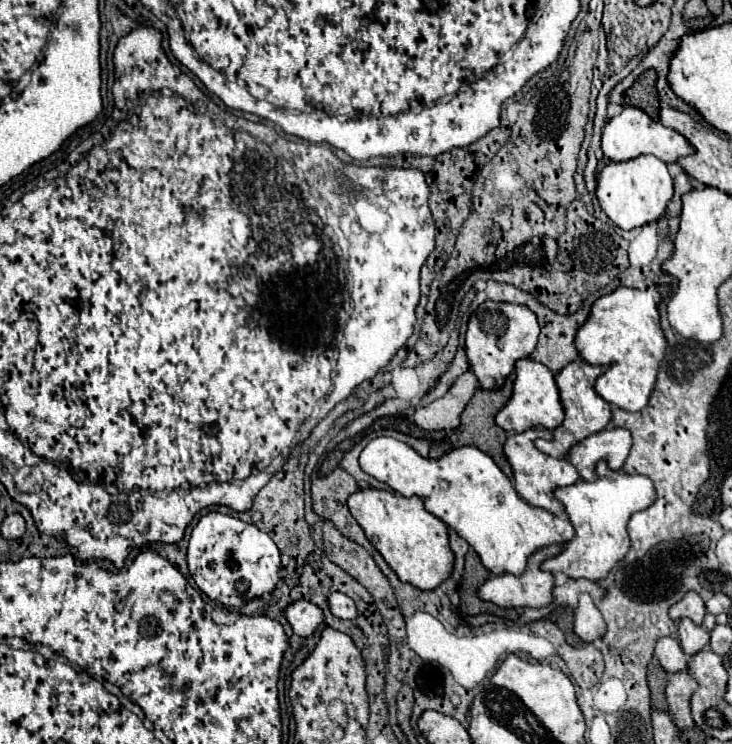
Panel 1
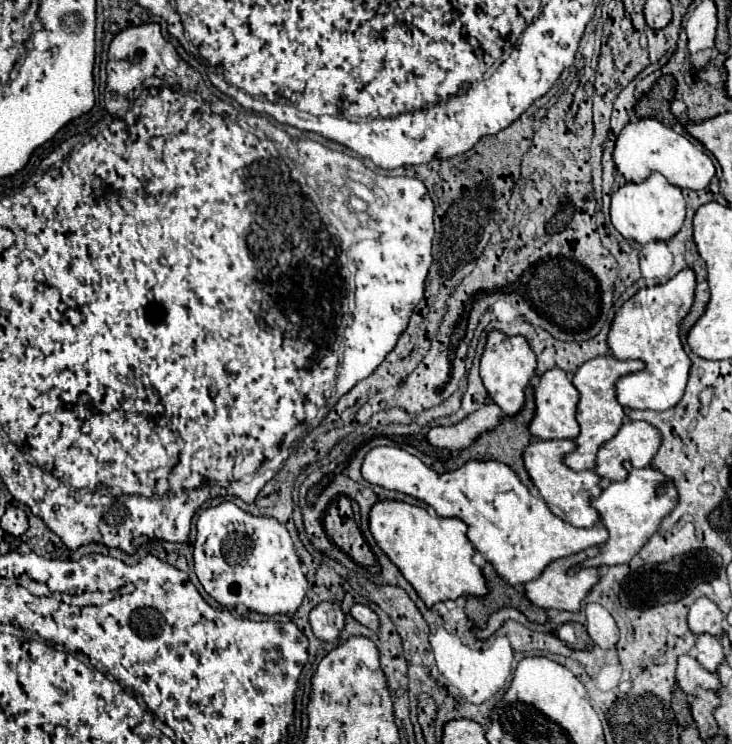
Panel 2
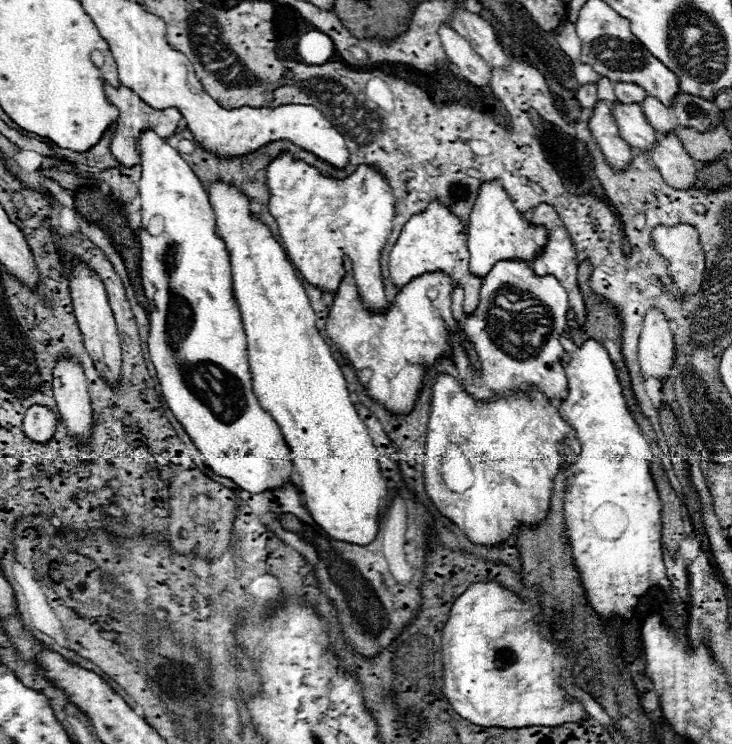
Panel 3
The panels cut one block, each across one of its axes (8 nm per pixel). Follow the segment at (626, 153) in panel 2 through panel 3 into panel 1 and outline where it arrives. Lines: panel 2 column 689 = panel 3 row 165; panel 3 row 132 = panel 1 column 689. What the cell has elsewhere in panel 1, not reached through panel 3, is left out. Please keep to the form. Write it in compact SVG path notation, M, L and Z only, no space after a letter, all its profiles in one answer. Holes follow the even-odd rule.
M624 108L620 116L610 118L610 122L606 124L604 134L602 134L602 152L614 162L626 162L642 154L652 154L666 164L674 164L678 162L678 158L694 154L694 146L680 132L668 126L662 126L660 122L654 122L644 110Z

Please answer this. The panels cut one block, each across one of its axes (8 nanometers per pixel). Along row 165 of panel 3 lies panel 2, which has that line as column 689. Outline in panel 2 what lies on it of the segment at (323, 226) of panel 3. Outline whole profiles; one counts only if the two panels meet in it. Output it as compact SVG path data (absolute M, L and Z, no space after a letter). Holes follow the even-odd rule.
M684 268L666 284L638 290L630 300L618 308L610 332L608 348L614 358L638 358L646 364L644 370L622 376L616 382L616 400L624 408L634 410L668 410L682 398L690 360L678 336L678 322L688 314L694 302L696 278L690 268Z

